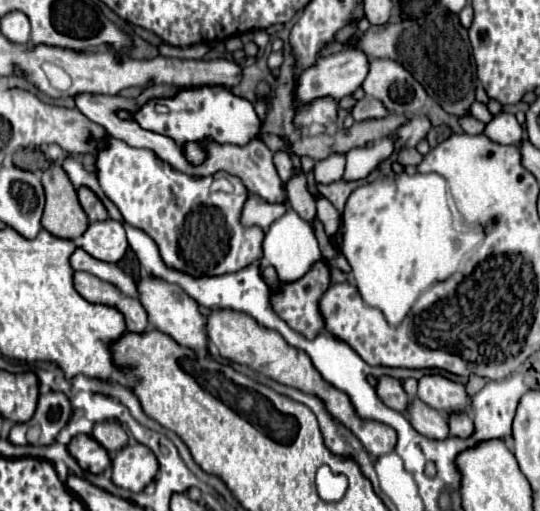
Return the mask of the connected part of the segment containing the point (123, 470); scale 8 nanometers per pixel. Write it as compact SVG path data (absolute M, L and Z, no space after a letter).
M141 443L125 445L111 461L111 469L113 469L111 479L117 487L139 493L153 481L157 473L157 459Z

